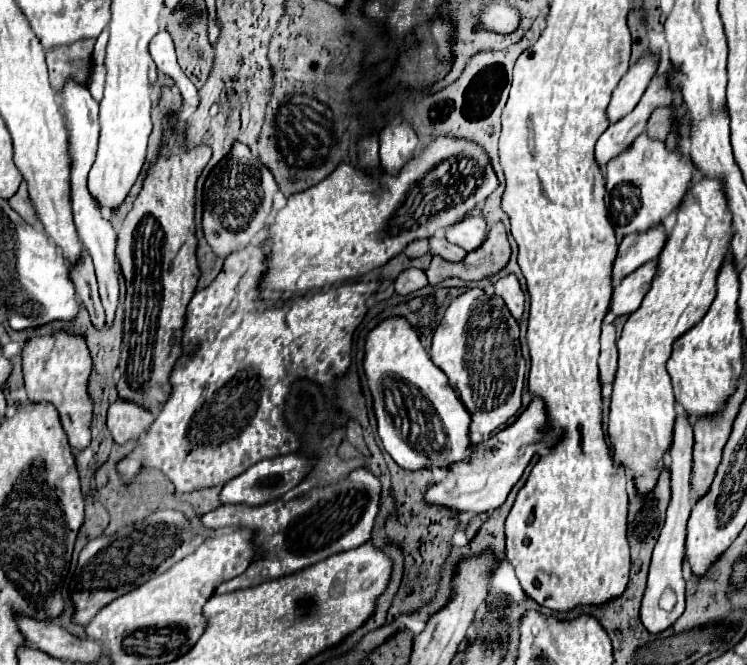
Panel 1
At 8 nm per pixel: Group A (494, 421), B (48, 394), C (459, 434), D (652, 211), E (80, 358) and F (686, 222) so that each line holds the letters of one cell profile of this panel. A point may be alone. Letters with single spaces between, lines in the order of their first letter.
A
B E
C
D
F

